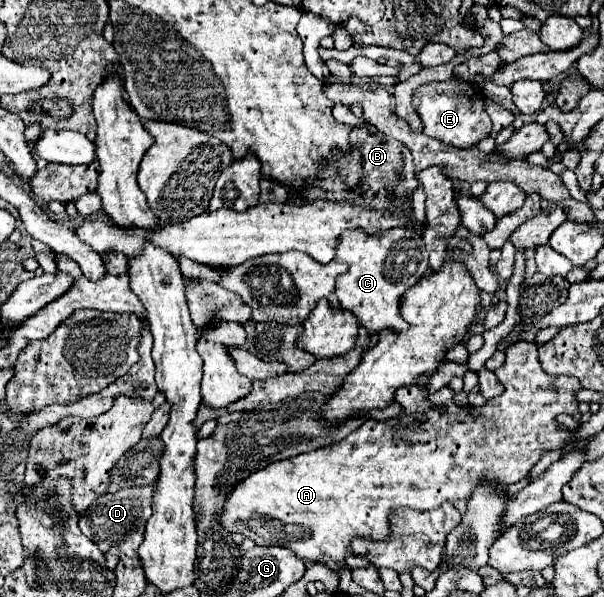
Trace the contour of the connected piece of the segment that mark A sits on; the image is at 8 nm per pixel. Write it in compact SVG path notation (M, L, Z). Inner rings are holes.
M528 341L512 343L506 349L506 361L500 369L496 369L504 393L486 401L482 407L460 407L454 403L454 393L450 393L448 387L442 387L430 395L428 403L434 403L434 407L426 409L424 413L398 415L386 421L366 419L362 427L358 427L340 443L270 463L262 471L252 473L236 485L224 505L220 523L228 531L242 533L258 545L290 547L290 551L294 551L300 559L308 563L324 563L336 575L340 575L338 565L346 565L346 553L352 551L352 539L360 537L376 543L390 539L392 511L400 507L432 511L446 501L466 503L466 499L470 499L470 491L474 491L474 483L478 483L482 477L506 485L518 483L528 475L528 471L540 461L544 453L560 449L570 441L572 431L558 423L556 417L562 413L578 421L582 417L576 399L576 393L582 389L582 385L570 375L546 375L538 359L538 349L538 343Z

